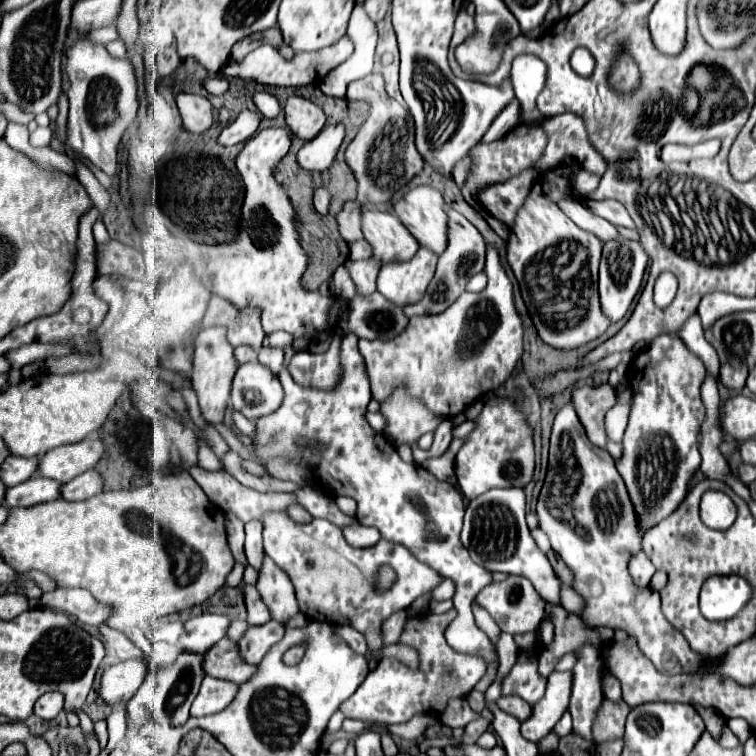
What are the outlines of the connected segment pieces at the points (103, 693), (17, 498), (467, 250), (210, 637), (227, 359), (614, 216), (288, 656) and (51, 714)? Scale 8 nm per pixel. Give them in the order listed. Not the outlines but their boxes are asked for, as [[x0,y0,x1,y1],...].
[[99,661,147,705],[3,475,61,507],[403,209,485,317],[179,615,229,653],[191,327,237,425],[583,199,635,229],[283,643,307,665],[35,691,63,719]]

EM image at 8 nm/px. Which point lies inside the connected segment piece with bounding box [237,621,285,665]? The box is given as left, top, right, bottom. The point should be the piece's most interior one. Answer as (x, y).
(255, 643)

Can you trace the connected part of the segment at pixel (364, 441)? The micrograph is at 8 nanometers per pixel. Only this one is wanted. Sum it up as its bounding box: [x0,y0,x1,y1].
[253,335,497,693]

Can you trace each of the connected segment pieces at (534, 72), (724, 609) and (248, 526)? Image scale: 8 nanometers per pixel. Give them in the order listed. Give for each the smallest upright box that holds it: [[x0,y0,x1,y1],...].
[[511,55,547,123],[699,575,751,620],[245,521,263,571]]

